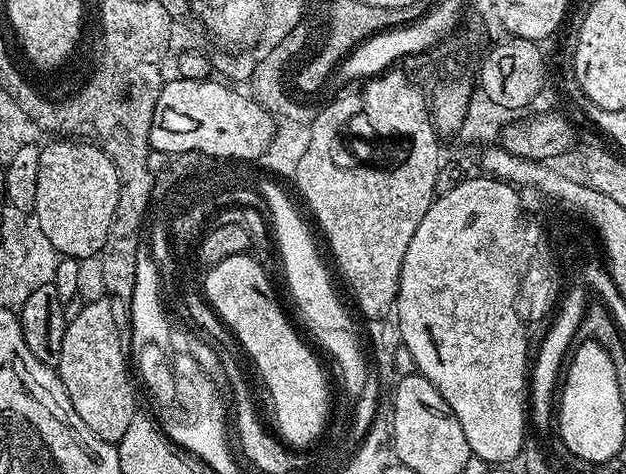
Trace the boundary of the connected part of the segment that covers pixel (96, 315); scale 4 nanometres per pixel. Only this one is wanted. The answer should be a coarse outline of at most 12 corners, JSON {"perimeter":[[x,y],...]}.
{"perimeter":[[111,300],[66,324],[56,368],[80,421],[117,445],[140,407]]}

